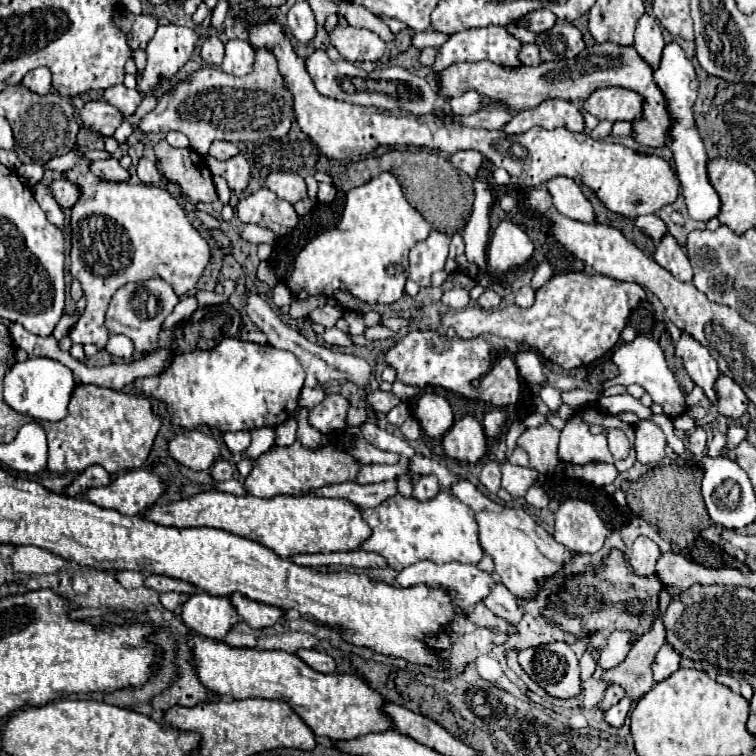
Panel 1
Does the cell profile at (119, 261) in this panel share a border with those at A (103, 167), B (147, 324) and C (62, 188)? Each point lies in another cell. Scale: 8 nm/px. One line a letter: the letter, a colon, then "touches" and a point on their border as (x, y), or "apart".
A: touches (100, 177)
B: touches (136, 281)
C: touches (77, 187)

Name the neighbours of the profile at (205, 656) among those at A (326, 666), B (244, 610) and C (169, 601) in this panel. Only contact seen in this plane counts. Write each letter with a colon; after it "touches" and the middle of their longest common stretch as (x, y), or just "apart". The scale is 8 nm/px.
A: touches (311, 667)
B: apart
C: apart

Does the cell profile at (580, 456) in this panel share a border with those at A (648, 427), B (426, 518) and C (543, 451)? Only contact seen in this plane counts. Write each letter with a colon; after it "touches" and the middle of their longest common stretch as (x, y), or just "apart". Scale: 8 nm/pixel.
A: touches (633, 442)
B: apart
C: touches (558, 447)

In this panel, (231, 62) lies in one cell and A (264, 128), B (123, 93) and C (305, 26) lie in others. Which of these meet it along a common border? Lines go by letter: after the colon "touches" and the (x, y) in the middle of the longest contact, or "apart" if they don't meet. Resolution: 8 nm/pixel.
A: touches (240, 75)
B: apart
C: apart

